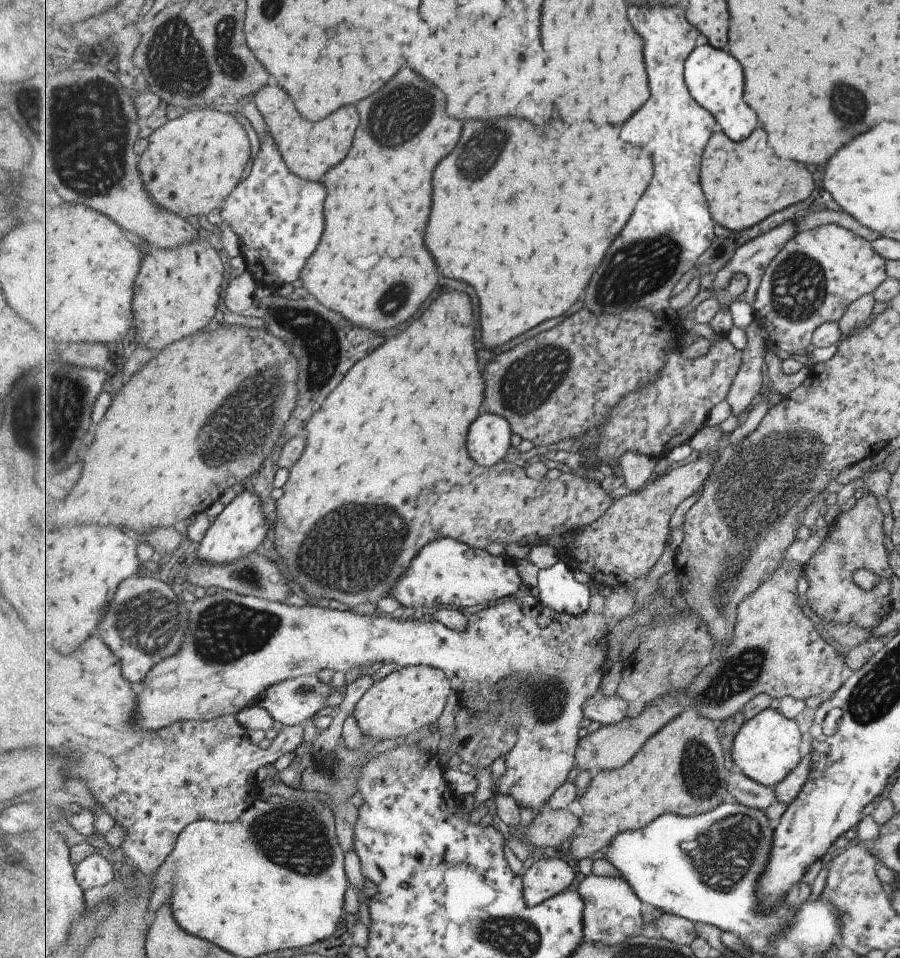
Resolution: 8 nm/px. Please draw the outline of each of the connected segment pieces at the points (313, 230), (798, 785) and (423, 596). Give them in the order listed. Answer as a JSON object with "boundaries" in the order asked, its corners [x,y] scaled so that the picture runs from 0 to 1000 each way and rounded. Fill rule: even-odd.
{"boundaries":[[[[299,134],[290,142],[289,151],[281,176],[250,211],[246,225],[267,248],[276,282],[288,296],[316,299],[333,290],[358,251],[364,196],[358,190],[334,185],[321,174]]],[[[897,763],[893,765],[893,777],[891,777],[891,795],[884,804],[873,810],[873,814],[869,814],[867,818],[863,818],[860,823],[863,825],[866,836],[873,839],[880,839],[891,825],[893,825],[893,817],[896,816],[899,807],[899,797],[902,795],[902,778],[900,777],[900,765]]],[[[496,561],[467,574],[458,593],[436,612],[432,623],[442,626],[448,634],[460,636],[544,632],[558,624],[571,623],[572,618],[578,616],[580,603],[571,591],[571,586],[561,578],[548,580],[540,573],[530,573],[516,565]]]]}

